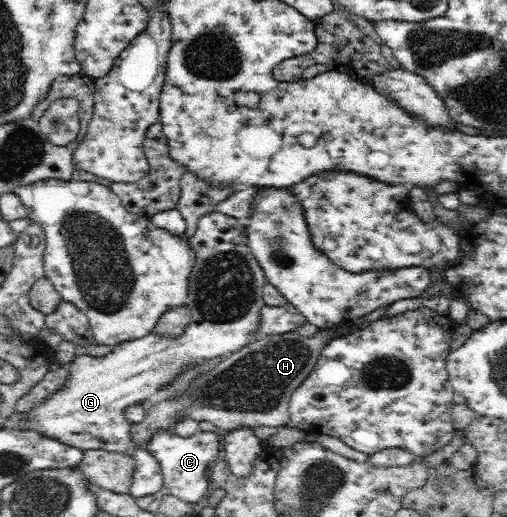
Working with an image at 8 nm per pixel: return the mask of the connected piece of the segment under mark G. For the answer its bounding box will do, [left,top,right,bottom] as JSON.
[18,187,267,497]

